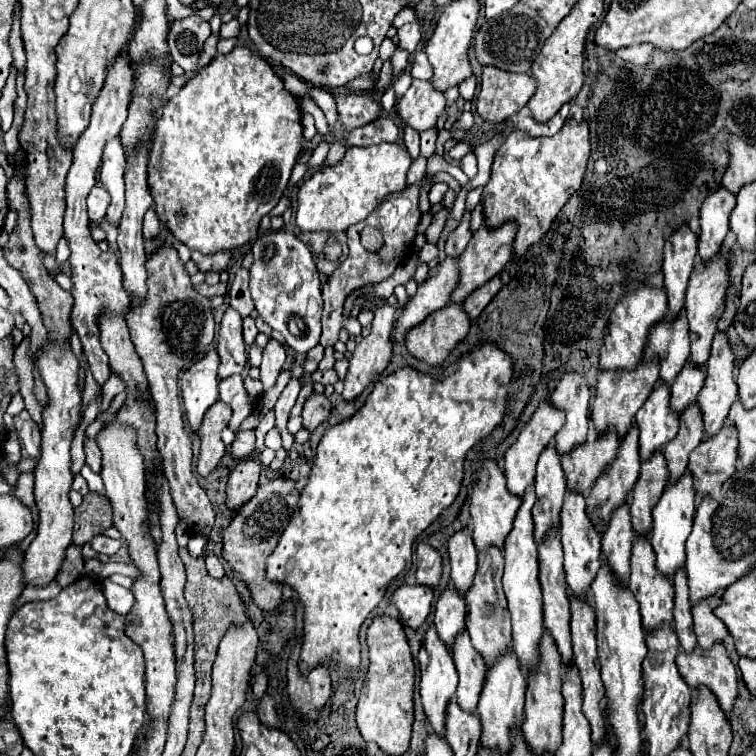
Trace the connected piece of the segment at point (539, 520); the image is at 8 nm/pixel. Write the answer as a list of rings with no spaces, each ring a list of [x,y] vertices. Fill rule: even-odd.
[[[549,444],[539,456],[535,474],[535,494],[537,502],[533,506],[535,520],[535,542],[539,544],[549,528],[559,528],[559,512],[563,496],[567,492],[565,474],[557,456],[555,444]]]

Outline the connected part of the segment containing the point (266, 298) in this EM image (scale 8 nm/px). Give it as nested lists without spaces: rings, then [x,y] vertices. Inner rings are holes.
[[[269,232],[269,234],[263,234],[261,238],[255,240],[251,252],[253,252],[255,262],[253,262],[251,270],[249,270],[251,272],[249,290],[251,290],[251,298],[255,302],[255,310],[259,312],[259,316],[273,330],[283,334],[287,348],[291,348],[297,354],[307,354],[319,342],[319,336],[321,336],[321,310],[323,310],[321,280],[319,280],[319,272],[317,272],[315,262],[313,262],[313,254],[291,232]]]

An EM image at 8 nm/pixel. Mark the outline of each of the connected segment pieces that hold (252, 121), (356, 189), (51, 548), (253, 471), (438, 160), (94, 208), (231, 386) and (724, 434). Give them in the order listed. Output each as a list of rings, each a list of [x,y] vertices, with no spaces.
[[[235,46],[233,52],[217,56],[169,98],[161,110],[161,118],[155,122],[147,182],[159,222],[189,250],[199,250],[201,254],[235,250],[253,242],[259,236],[261,218],[269,214],[283,196],[301,152],[301,140],[299,102],[283,88],[275,70],[245,46]]]
[[[397,142],[365,148],[349,146],[339,164],[315,172],[301,184],[297,192],[297,226],[301,230],[319,230],[331,234],[345,232],[349,226],[365,220],[367,214],[373,212],[387,194],[395,194],[405,188],[405,174],[411,162],[413,160],[407,150]]]
[[[49,340],[49,346],[43,350],[39,356],[37,368],[41,372],[41,378],[47,386],[49,394],[49,406],[43,408],[43,422],[45,428],[41,432],[41,458],[35,466],[35,504],[39,510],[39,526],[37,526],[37,536],[29,544],[23,556],[23,584],[33,584],[33,586],[47,586],[55,576],[59,574],[63,560],[65,560],[65,550],[71,544],[71,534],[73,534],[73,506],[67,498],[73,476],[69,472],[71,464],[71,440],[75,426],[79,422],[79,408],[81,408],[81,392],[77,388],[77,368],[79,362],[75,354],[71,352],[71,344],[53,344]]]
[[[253,458],[241,460],[229,474],[227,480],[227,490],[225,490],[225,504],[229,510],[239,510],[249,498],[255,496],[257,492],[257,482],[259,482],[259,472],[261,464]]]
[[[433,154],[433,156],[429,156],[429,160],[427,160],[427,170],[425,170],[425,174],[437,174],[437,172],[447,172],[447,174],[451,174],[459,184],[467,184],[467,180],[469,180],[455,162],[449,162],[447,158]]]
[[[99,184],[93,186],[87,196],[87,206],[89,206],[89,220],[101,222],[105,218],[107,206],[109,206],[109,192],[105,192],[105,188]]]
[[[239,374],[229,376],[229,378],[219,382],[219,400],[229,404],[231,410],[233,410],[233,416],[231,416],[231,422],[229,422],[231,430],[237,430],[239,424],[249,414],[253,414],[257,410],[257,402],[249,398],[249,394],[243,386],[243,378]]]
[[[727,420],[717,436],[705,438],[693,454],[689,456],[689,474],[693,476],[695,488],[717,496],[721,492],[723,482],[731,480],[737,464],[737,430]]]

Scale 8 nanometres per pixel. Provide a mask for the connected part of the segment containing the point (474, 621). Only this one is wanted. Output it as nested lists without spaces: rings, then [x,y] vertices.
[[[489,548],[485,552],[479,552],[477,576],[469,586],[469,592],[465,594],[465,602],[467,602],[465,626],[471,636],[473,648],[485,658],[487,666],[491,666],[511,646],[511,616],[501,588],[501,576],[503,576],[503,552],[499,548]]]

